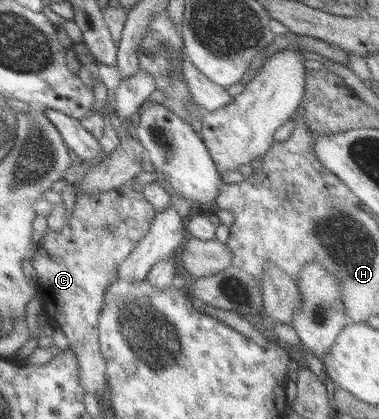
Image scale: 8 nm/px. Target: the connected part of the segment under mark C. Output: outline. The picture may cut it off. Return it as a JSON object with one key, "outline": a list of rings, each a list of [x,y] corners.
{"outline":[[[129,184],[120,186],[114,191],[106,191],[106,193],[94,193],[94,195],[78,193],[74,209],[70,216],[66,216],[62,229],[58,233],[50,233],[46,230],[40,242],[35,245],[37,250],[29,263],[38,280],[34,283],[36,295],[41,298],[43,308],[48,312],[48,322],[53,329],[62,332],[68,341],[68,349],[75,356],[77,381],[88,394],[107,393],[107,380],[103,375],[105,366],[98,348],[96,330],[98,314],[103,305],[104,291],[115,280],[117,268],[124,258],[128,257],[128,254],[136,247],[136,243],[148,233],[153,217],[152,206],[140,192],[134,192]]]}

